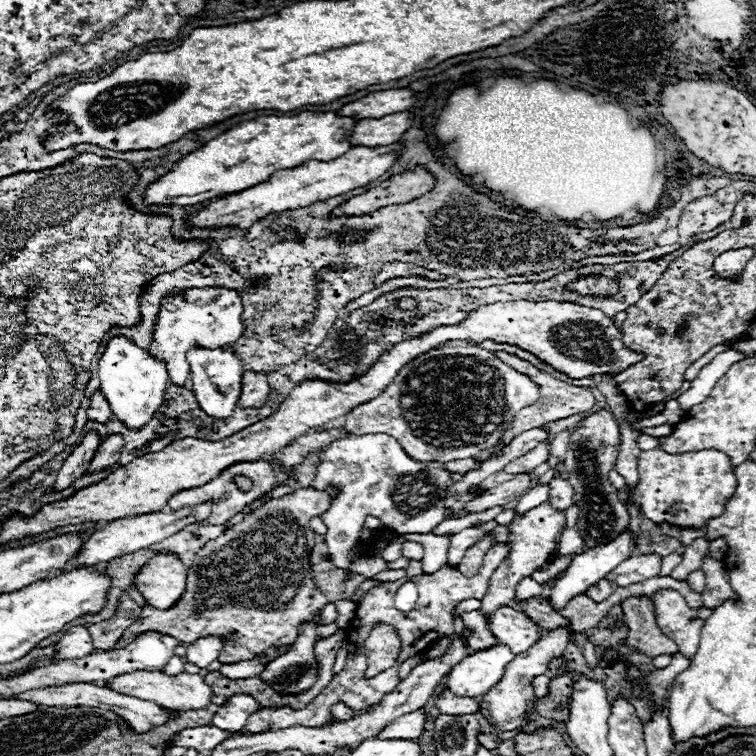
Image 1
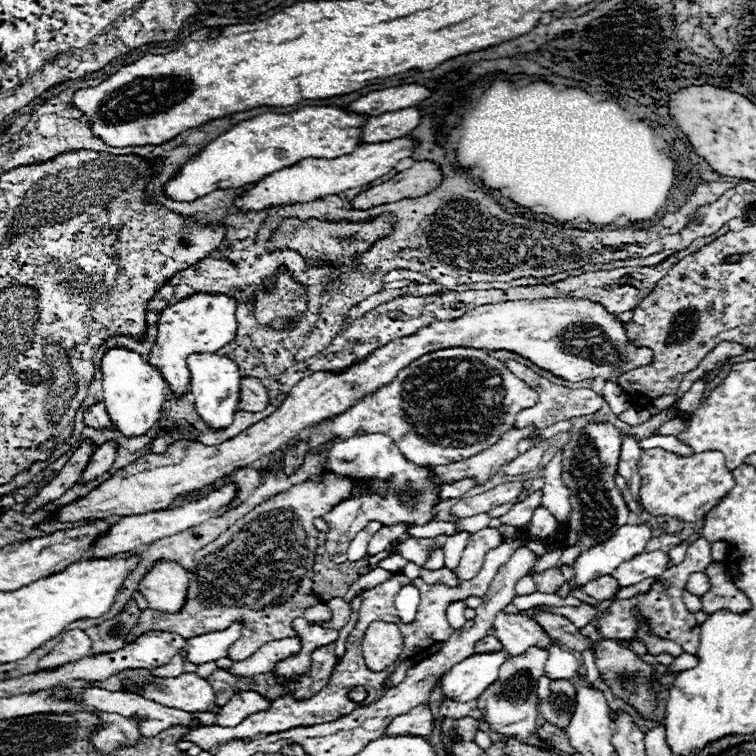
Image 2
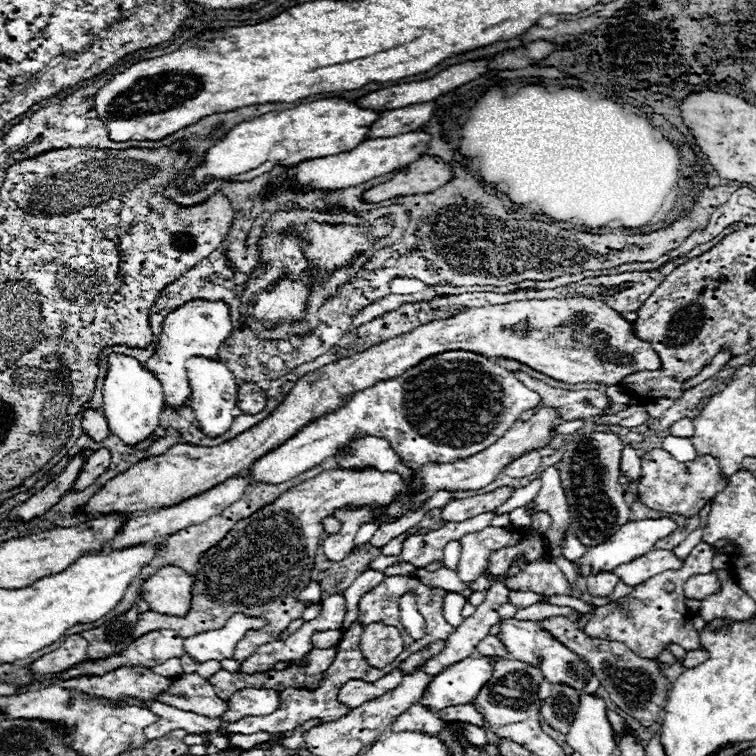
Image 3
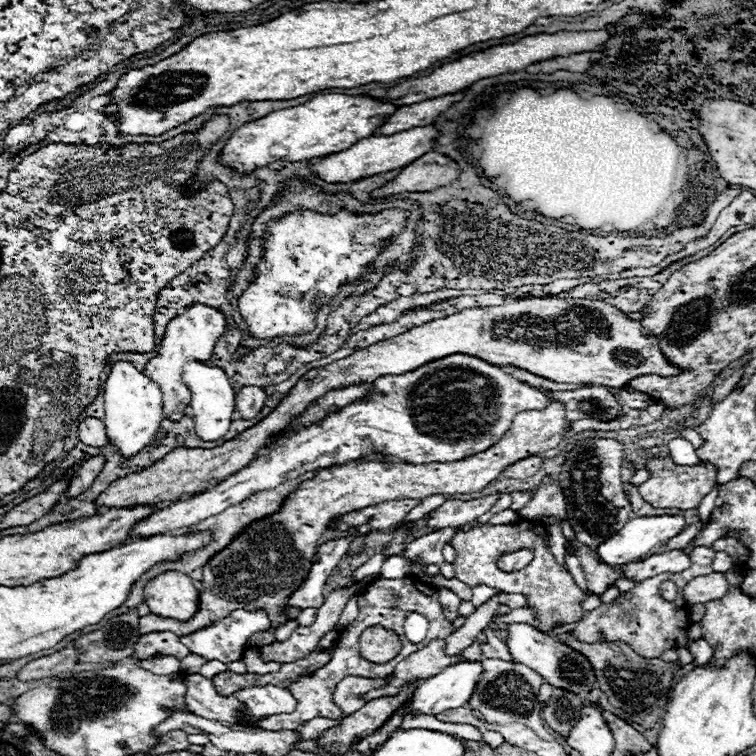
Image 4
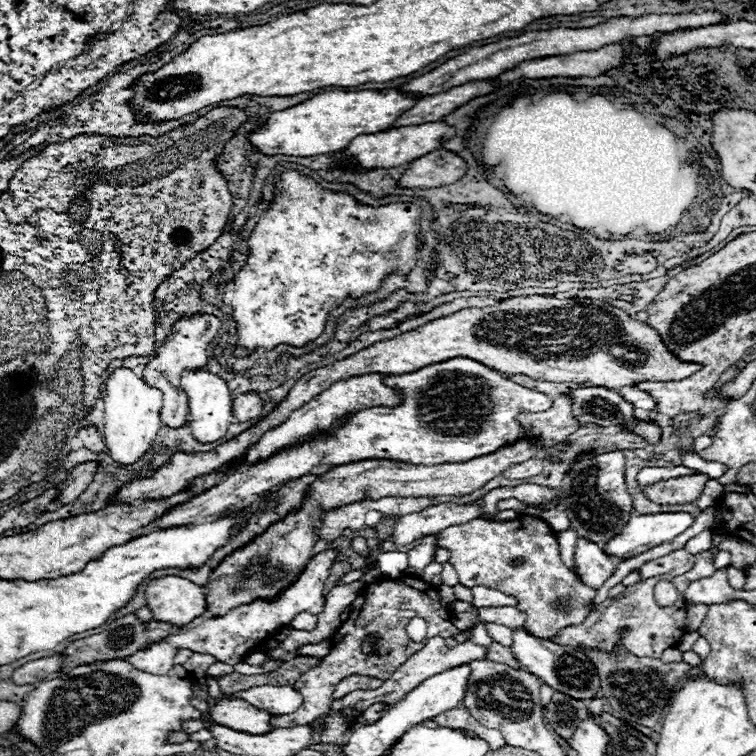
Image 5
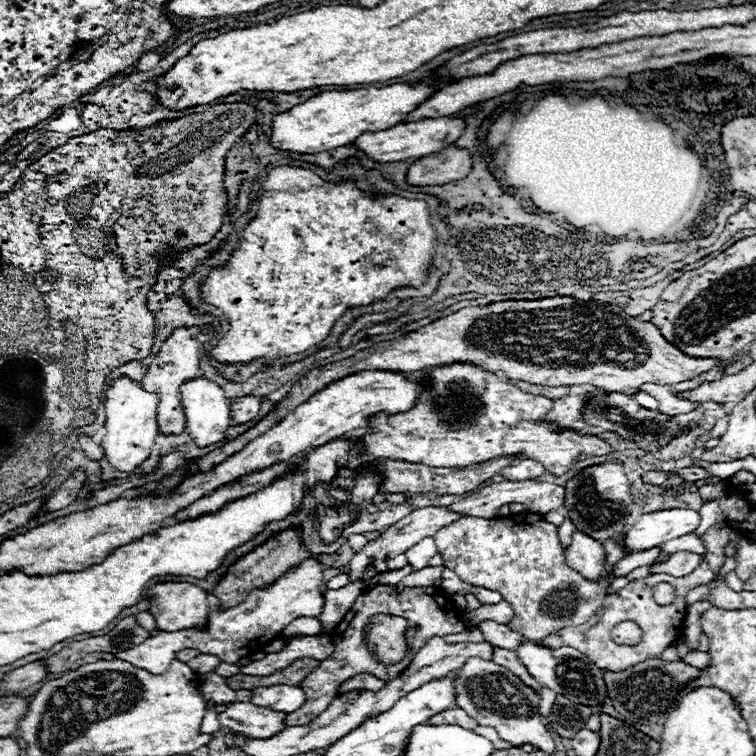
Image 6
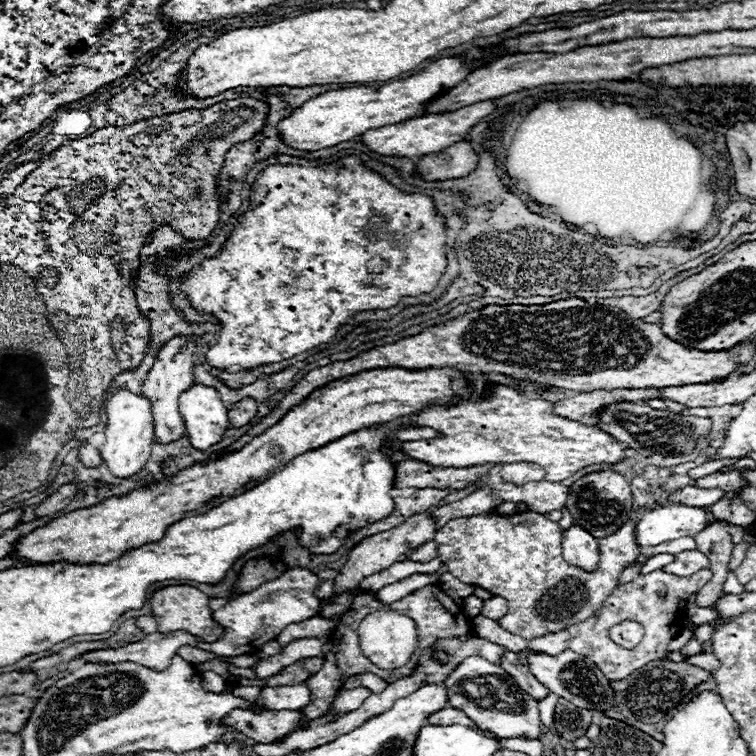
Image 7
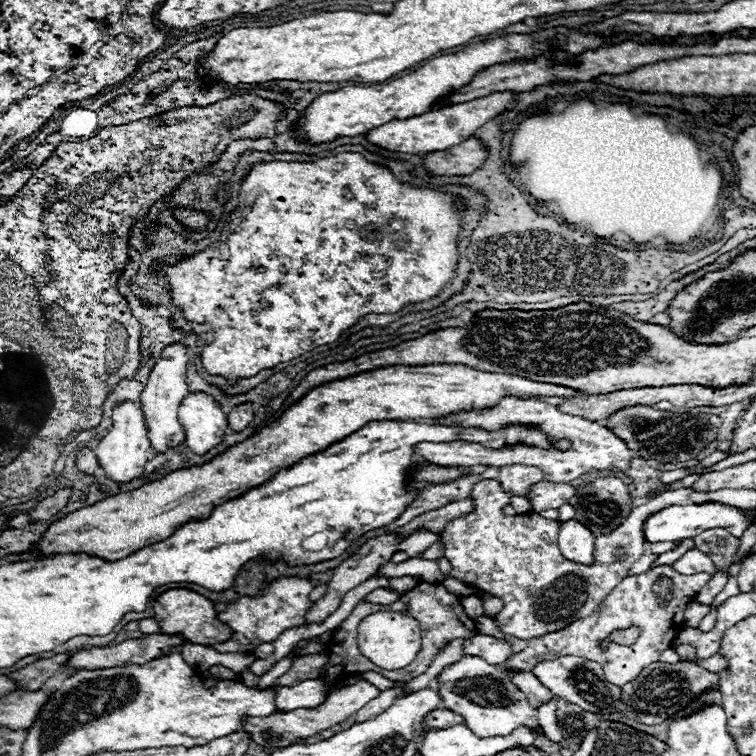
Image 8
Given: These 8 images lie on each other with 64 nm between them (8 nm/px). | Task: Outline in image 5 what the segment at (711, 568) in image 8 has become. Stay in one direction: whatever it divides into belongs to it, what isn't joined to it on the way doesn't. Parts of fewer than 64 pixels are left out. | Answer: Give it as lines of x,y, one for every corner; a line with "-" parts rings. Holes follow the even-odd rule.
674,550
658,560
652,560
652,562
646,562
642,568
640,568
640,574
642,574
642,580
646,578
652,578
652,576
660,576
660,574
672,574
672,576
680,576
680,574
686,574
692,566
694,566
694,560
696,556
686,552
686,550

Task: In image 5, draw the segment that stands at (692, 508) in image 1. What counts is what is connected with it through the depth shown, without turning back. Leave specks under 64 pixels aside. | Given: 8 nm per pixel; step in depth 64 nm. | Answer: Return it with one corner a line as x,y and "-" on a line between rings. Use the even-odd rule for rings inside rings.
706,474
682,476
646,486
644,492
652,502
658,504
690,504
700,496
706,482
708,482

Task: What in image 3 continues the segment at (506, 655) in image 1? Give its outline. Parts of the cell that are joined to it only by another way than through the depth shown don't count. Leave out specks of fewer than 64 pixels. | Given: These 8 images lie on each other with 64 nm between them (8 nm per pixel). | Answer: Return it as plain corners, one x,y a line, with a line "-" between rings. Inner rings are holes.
470,656
444,668
444,672
434,676
424,690
420,704
430,712
440,712
446,706
472,702
484,680
492,676
492,660
496,658
488,660
486,656

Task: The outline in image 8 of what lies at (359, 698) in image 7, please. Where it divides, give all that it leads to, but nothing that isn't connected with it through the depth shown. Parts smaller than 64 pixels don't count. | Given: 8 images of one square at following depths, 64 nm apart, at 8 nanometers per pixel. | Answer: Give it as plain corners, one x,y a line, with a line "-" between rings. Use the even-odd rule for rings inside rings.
358,680
352,686
344,686
342,690
336,690
332,696
328,696
328,700
324,704
320,704
316,708
300,708
302,716
300,716
300,710
292,710
292,712
284,712
284,714
276,714
276,716
252,718
252,720
244,722
244,730
252,732
252,740
264,748
284,748
298,740
314,738
322,730
328,730
328,728
344,722
346,718
356,714
364,704
374,700
378,694
380,694
380,690
374,684
370,684
368,680

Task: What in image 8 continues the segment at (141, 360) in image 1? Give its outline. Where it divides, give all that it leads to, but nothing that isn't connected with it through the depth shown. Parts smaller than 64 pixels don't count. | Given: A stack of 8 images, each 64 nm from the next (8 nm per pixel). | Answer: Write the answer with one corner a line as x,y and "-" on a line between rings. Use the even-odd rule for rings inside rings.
122,402
114,408
114,424
112,430
100,440
98,448
96,448
96,456
98,462
104,470
104,474
114,480
114,482
130,482
136,476
142,476
144,472
144,464
154,456
150,440
148,440
148,430
144,424
144,416
142,416
142,406
140,402

